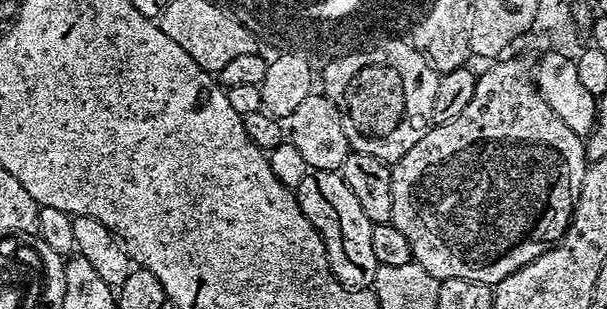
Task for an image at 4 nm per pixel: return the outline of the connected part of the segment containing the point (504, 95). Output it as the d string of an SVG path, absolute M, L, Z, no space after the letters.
M500 58L489 63L487 65L489 68L477 75L474 98L466 102L458 118L450 118L450 122L445 124L432 124L428 133L401 160L391 165L392 193L394 194L394 214L391 223L409 239L413 261L421 264L439 281L466 278L493 286L499 284L502 278L514 274L522 265L534 262L534 258L541 256L549 246L564 239L564 232L572 221L573 209L576 207L577 200L580 199L584 175L590 165L585 152L585 141L577 136L574 130L570 130L570 126L566 126L566 122L562 122L562 118L540 96L540 89L534 83L530 68L527 68L520 60L506 59Z

